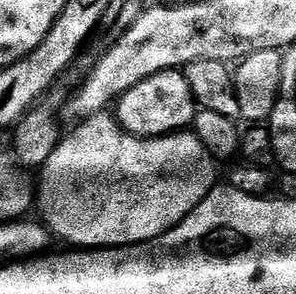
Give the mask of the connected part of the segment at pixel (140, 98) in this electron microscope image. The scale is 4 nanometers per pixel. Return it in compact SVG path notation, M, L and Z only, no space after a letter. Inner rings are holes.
M162 70L149 80L141 80L129 92L117 99L117 121L124 130L138 138L162 138L176 132L183 132L195 118L197 103L185 76L179 70Z

